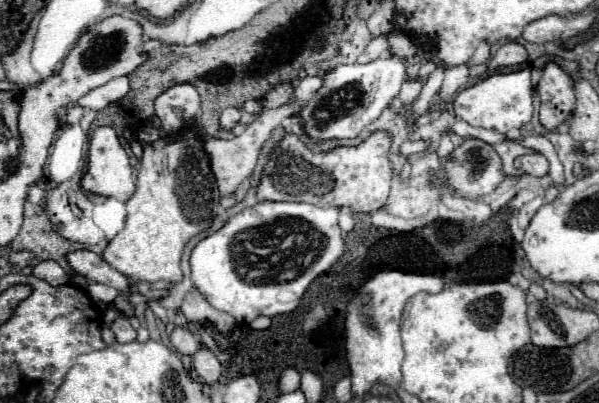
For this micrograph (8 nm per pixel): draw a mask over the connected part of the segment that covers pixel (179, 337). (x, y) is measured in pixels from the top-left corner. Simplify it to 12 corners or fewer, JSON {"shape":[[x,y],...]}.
{"shape":[[175,328],[171,344],[179,354],[193,356],[199,342],[189,328]]}

